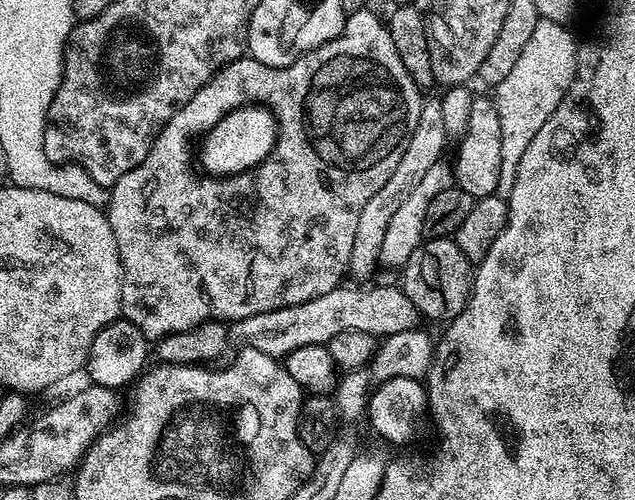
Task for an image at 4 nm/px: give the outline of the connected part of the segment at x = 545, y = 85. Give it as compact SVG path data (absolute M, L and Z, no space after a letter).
M540 18L537 28L533 28L533 36L529 36L521 57L517 59L517 65L499 86L494 87L493 97L501 124L501 180L497 180L495 189L500 198L507 199L513 192L517 164L521 164L521 156L525 156L525 148L529 148L545 120L557 112L575 79L580 43L575 42L567 29L562 22Z

